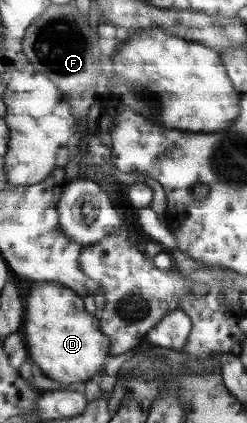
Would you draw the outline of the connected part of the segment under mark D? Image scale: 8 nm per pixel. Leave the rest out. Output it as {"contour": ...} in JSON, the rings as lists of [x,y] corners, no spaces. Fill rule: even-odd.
{"contour":[[[44,282],[36,288],[27,284],[25,306],[28,312],[22,330],[28,334],[30,354],[44,374],[60,382],[62,389],[83,387],[86,382],[97,381],[96,376],[104,370],[106,358],[111,356],[111,338],[105,335],[101,320],[84,308],[84,298],[56,282]]]}

